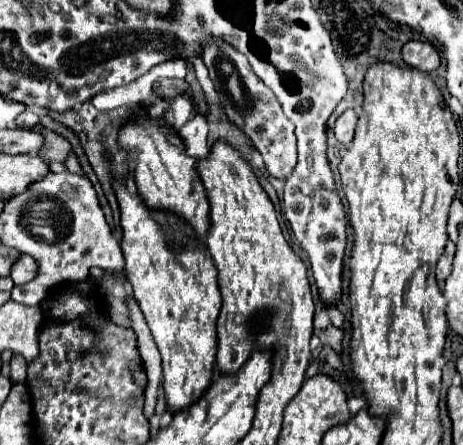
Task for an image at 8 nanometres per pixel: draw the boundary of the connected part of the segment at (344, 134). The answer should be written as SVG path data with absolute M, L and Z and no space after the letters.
M353 110L343 112L337 122L335 122L335 136L341 144L351 144L353 136L355 136L355 126L357 126L357 114Z

